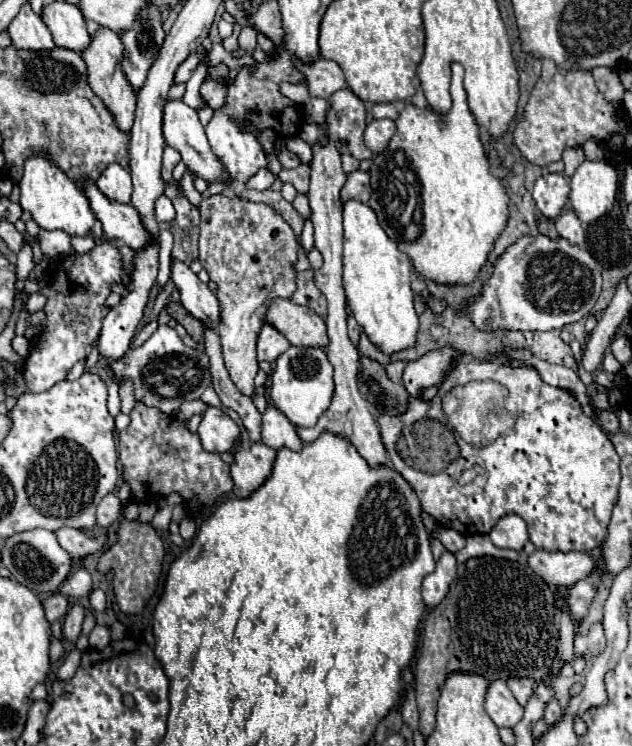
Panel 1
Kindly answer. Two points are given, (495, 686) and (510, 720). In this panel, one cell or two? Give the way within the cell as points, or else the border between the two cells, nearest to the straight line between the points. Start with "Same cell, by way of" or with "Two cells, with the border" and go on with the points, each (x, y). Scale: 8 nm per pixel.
Same cell, by way of (497, 700), (512, 717)

